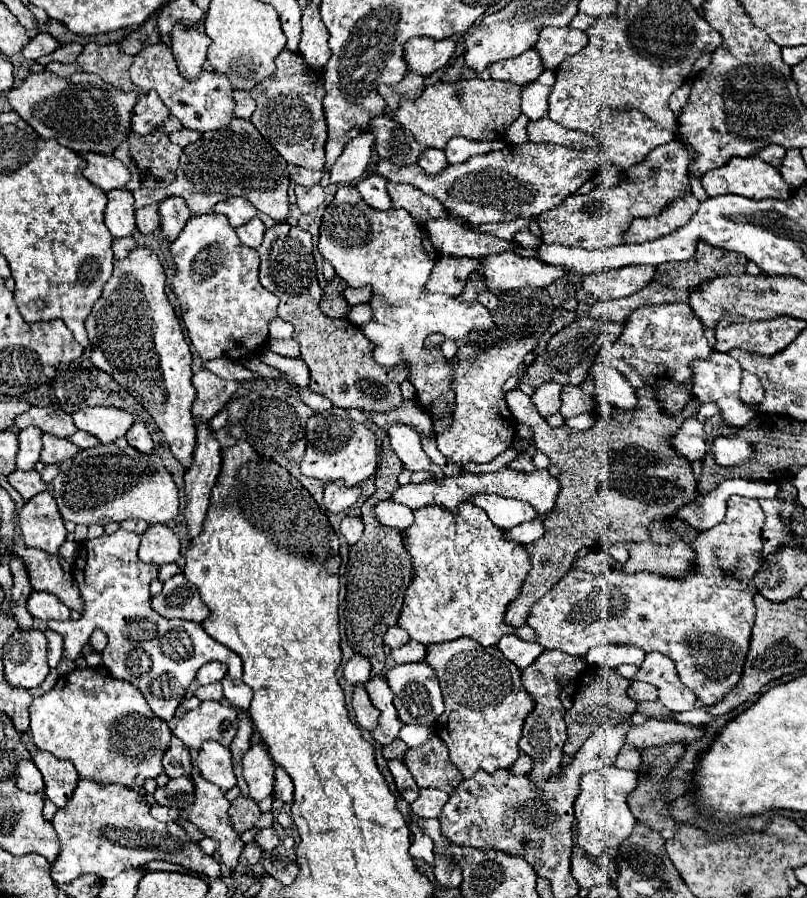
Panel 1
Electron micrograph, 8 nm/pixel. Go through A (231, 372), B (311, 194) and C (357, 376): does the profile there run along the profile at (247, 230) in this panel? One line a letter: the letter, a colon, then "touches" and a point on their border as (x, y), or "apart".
A: apart
B: apart
C: touches (262, 239)

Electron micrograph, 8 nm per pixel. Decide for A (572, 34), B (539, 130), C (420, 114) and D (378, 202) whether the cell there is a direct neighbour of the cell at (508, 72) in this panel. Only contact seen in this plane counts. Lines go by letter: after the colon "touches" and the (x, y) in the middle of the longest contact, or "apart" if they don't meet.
A: touches (540, 57)
B: apart
C: touches (505, 81)
D: apart

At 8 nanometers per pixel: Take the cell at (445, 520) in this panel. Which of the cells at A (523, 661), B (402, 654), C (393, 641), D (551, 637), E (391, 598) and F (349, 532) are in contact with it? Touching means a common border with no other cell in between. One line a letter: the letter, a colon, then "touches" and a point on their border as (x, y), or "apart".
A: touches (516, 636)
B: touches (418, 641)
C: touches (405, 630)
D: touches (534, 631)
E: touches (412, 574)
F: apart

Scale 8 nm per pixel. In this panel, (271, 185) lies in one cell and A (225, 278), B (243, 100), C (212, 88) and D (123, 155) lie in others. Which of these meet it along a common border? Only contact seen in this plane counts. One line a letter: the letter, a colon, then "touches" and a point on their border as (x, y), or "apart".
A: touches (202, 214)
B: touches (241, 118)
C: touches (219, 128)
D: touches (169, 184)

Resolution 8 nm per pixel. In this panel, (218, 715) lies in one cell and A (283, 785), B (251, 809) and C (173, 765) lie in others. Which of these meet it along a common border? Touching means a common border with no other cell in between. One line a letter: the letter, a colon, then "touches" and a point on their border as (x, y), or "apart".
A: apart
B: apart
C: touches (181, 741)

